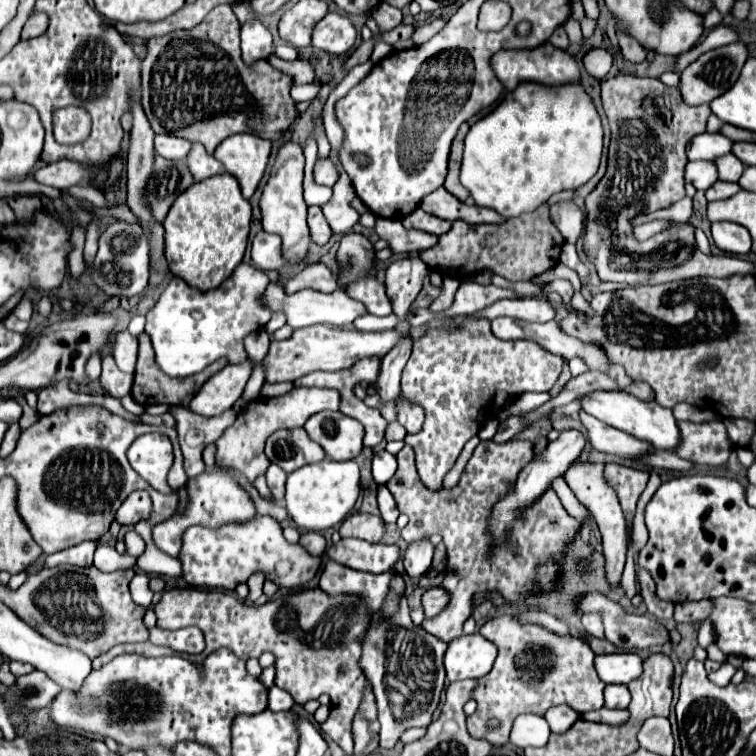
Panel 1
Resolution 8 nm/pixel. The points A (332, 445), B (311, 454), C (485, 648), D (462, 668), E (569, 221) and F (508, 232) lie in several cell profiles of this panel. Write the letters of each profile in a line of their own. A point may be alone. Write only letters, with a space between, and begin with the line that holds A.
A
B
C D
E
F

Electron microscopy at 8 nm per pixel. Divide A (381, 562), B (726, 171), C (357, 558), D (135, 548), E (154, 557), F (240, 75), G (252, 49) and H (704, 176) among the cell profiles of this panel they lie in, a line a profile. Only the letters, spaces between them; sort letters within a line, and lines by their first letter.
A C
B
D
E
F
G
H

